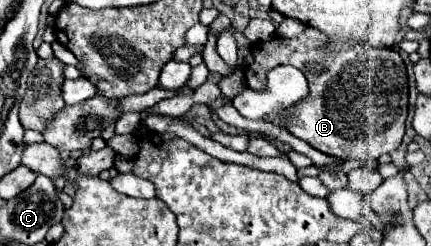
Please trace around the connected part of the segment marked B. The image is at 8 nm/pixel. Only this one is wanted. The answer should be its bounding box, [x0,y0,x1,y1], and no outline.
[245,26,409,162]

